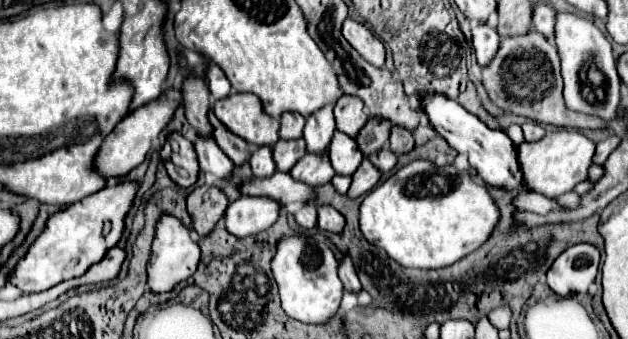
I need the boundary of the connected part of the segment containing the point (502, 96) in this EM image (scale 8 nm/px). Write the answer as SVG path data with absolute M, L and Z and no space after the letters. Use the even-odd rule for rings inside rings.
M529 31L529 35L519 37L503 37L499 43L499 51L495 53L495 59L491 59L491 63L481 69L481 83L489 99L505 113L523 115L537 123L551 123L557 127L571 127L571 129L607 127L607 123L603 123L603 119L595 119L595 115L575 113L565 107L561 93L563 79L561 79L557 47L537 31Z

